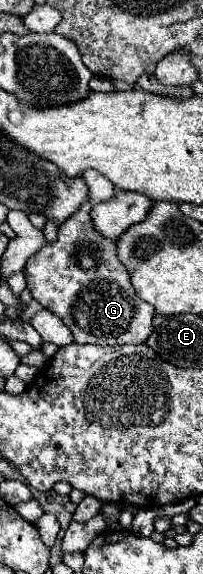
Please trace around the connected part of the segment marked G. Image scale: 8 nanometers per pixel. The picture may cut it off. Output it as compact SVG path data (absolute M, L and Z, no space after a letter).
M91 168L83 172L83 178L89 186L89 202L85 202L75 216L61 224L59 236L53 244L41 248L29 258L25 266L27 286L43 308L55 312L63 320L63 324L71 330L75 344L141 344L151 336L155 310L151 304L135 296L127 270L115 256L115 242L103 240L103 236L91 228L89 218L93 204L109 200L115 194L115 186Z

